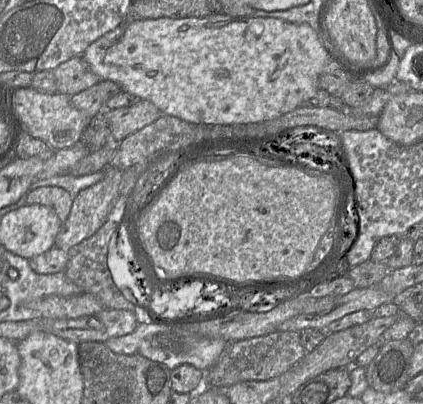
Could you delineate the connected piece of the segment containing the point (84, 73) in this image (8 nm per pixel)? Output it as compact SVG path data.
M82 55L61 63L54 70L58 93L69 97L100 82Z

